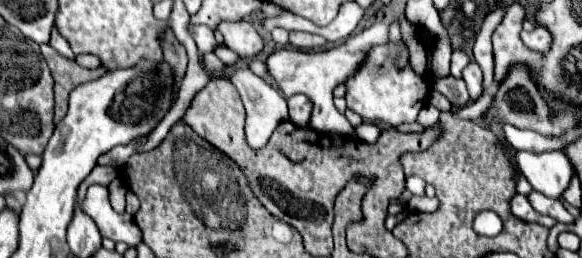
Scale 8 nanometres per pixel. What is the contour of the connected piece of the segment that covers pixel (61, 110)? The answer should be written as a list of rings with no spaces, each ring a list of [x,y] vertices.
[[[41,44],[41,54],[47,60],[51,74],[53,74],[53,80],[55,80],[55,122],[61,122],[67,114],[67,108],[69,108],[71,90],[83,82],[89,82],[89,80],[103,76],[107,70],[105,70],[105,66],[99,66],[95,70],[81,68],[75,60],[63,58],[49,44]]]

